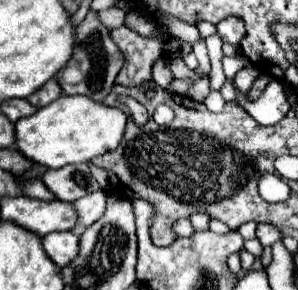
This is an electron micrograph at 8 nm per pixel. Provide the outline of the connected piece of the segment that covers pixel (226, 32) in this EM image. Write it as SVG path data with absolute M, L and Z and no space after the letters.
M228 16L228 18L224 18L220 24L216 24L216 30L218 30L218 34L222 36L224 42L234 44L234 46L238 46L240 40L246 36L244 22L242 22L238 16Z

